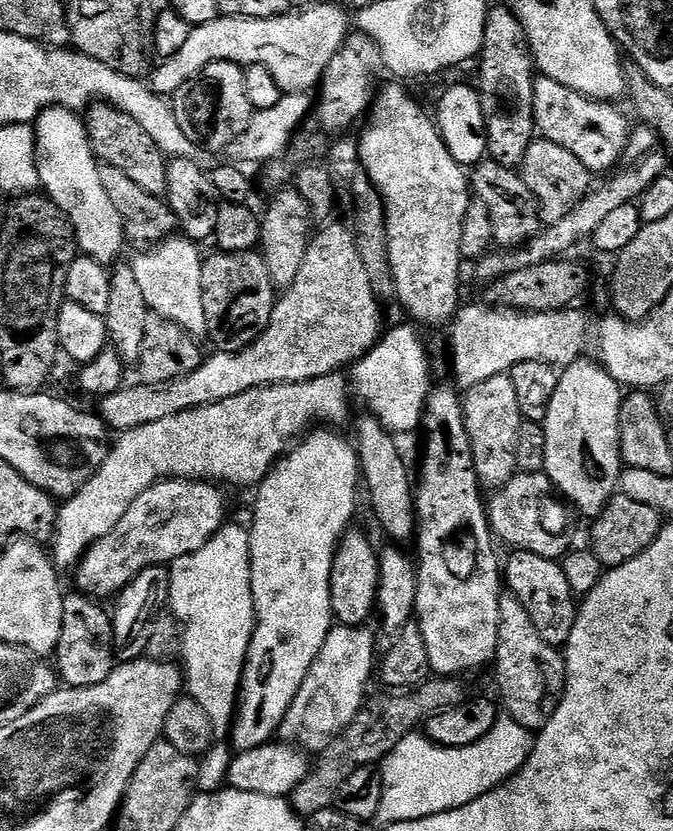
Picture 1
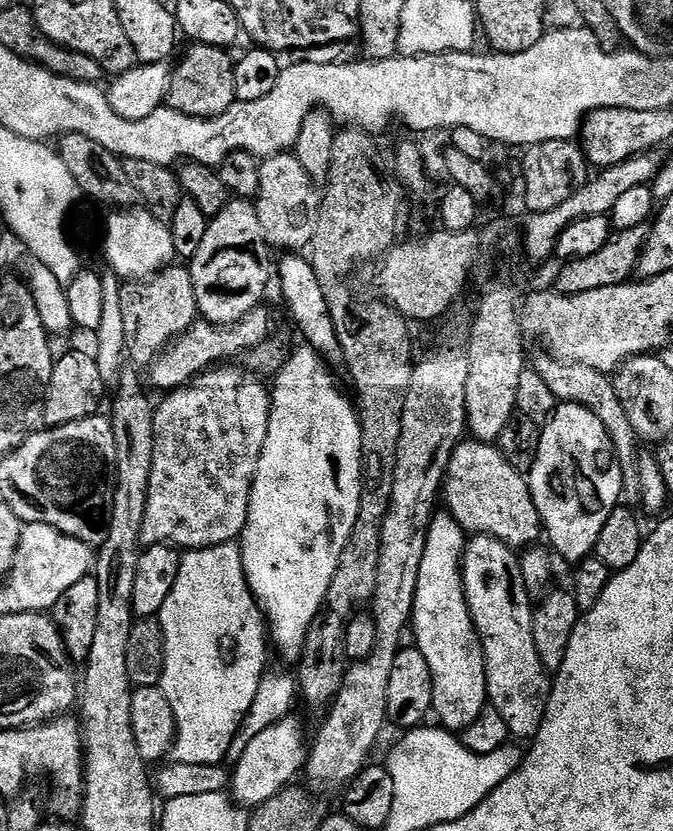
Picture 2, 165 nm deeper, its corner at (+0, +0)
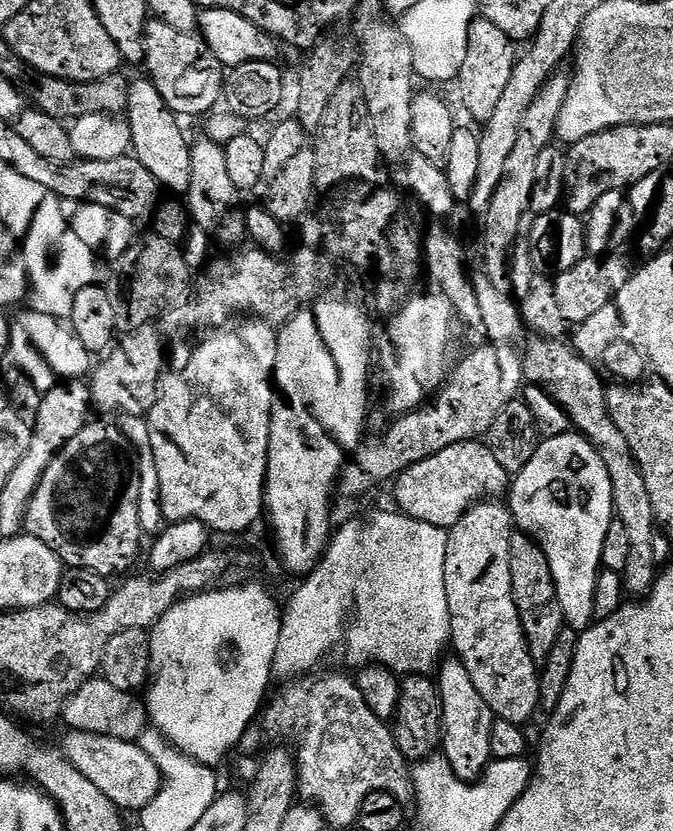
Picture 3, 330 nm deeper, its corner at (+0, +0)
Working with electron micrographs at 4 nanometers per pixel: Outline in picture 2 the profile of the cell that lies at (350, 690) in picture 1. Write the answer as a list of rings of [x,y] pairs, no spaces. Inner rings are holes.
[[[289,714],[276,724],[268,724],[264,729],[249,742],[244,748],[244,753],[240,756],[240,761],[236,764],[236,772],[230,776],[230,795],[237,805],[251,810],[257,808],[262,802],[274,798],[283,788],[289,787],[296,775],[305,771],[308,763],[308,754],[310,751],[309,737],[304,737],[304,728],[295,720],[295,715]]]

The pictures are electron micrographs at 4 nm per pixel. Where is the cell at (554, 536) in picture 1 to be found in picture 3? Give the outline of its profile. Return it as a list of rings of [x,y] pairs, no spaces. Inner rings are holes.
[[[471,440],[458,442],[458,446],[446,446],[446,450],[438,450],[438,454],[410,466],[396,477],[394,487],[395,507],[405,516],[447,530],[476,504],[503,497],[510,488],[510,474],[502,470],[483,442]]]

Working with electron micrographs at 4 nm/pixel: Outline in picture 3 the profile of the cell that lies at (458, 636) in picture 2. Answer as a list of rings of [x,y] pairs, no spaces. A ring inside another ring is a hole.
[[[455,658],[445,659],[439,665],[438,687],[442,698],[442,754],[458,780],[478,779],[492,763],[490,750],[490,726],[494,719],[490,706],[482,702],[482,694],[470,682],[470,674],[462,662]]]

